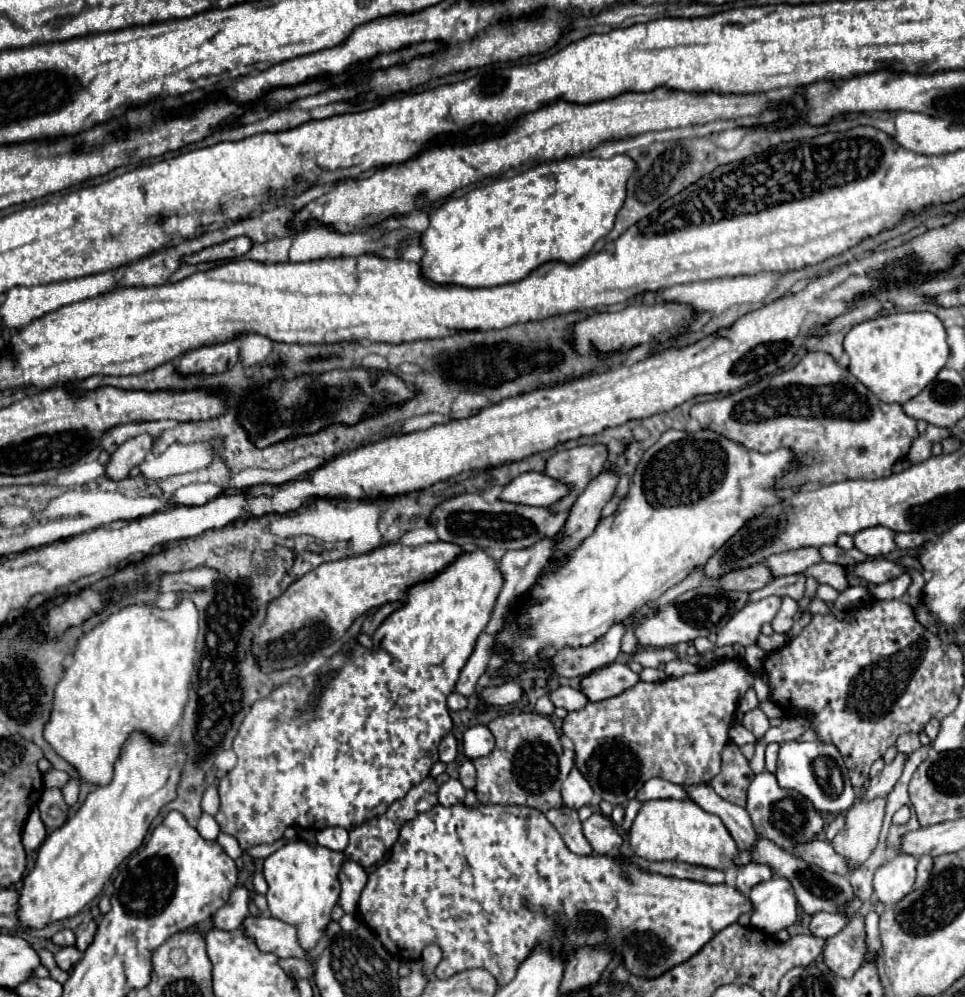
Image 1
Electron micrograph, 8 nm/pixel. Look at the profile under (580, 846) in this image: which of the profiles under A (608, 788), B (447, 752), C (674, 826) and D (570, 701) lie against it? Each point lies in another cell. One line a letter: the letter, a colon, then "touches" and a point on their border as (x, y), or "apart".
A: apart
B: apart
C: apart
D: apart

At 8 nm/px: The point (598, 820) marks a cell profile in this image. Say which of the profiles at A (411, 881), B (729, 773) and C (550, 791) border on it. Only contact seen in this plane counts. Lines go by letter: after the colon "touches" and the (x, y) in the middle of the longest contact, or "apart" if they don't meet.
A: touches (603, 854)
B: apart
C: apart

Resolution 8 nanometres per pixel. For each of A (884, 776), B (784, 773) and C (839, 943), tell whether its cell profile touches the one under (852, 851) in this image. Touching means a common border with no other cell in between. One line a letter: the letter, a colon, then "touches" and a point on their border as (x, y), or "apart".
A: touches (874, 798)
B: touches (850, 806)
C: apart

